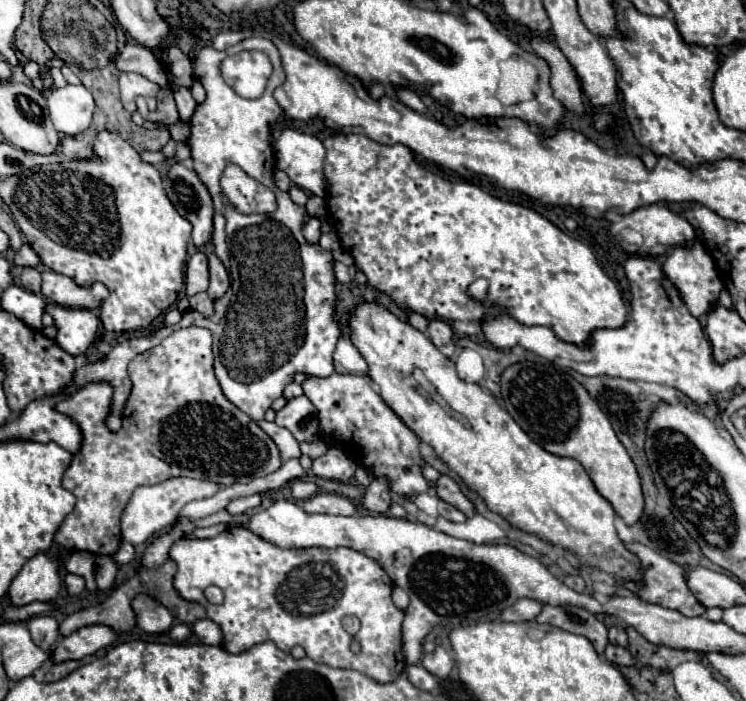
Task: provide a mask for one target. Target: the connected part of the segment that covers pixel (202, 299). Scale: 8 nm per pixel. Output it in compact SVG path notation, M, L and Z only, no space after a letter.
M200 292L200 294L192 296L192 298L190 298L190 308L198 310L198 312L204 314L204 316L210 316L210 314L214 312L214 308L212 308L212 300L208 298L206 292Z

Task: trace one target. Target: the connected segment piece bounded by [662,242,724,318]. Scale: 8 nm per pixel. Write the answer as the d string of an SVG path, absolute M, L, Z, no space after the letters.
M694 242L692 248L674 248L672 254L666 258L662 268L664 268L664 274L668 276L668 280L680 292L680 296L682 296L684 304L688 306L690 314L696 316L696 318L704 316L712 308L712 304L716 304L720 290L724 288L712 256L706 252L706 248L700 242Z

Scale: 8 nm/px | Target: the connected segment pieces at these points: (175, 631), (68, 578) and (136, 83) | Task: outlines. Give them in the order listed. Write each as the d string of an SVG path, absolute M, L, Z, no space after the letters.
M183 623L176 624L169 631L170 637L179 643L187 641L187 639L191 636L191 633L192 631L190 626Z
M66 572L64 584L66 584L68 596L78 596L84 590L84 578L78 574L72 574L72 572Z
M122 74L120 76L120 94L122 94L122 104L128 112L136 110L136 98L142 96L148 102L150 110L156 110L156 94L160 86L142 78L140 74Z

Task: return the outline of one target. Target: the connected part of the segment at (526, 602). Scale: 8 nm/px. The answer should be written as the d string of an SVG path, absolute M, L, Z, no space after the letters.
M520 598L516 600L516 604L512 604L500 614L500 620L502 622L528 622L528 620L534 620L534 616L538 616L540 610L542 610L540 602L530 600L530 598Z

